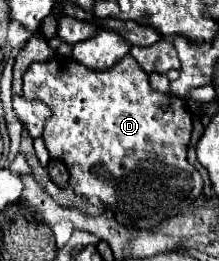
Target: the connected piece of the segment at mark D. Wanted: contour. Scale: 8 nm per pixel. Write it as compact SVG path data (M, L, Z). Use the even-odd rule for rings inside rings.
M65 56L31 64L23 76L23 98L45 102L53 110L43 130L45 148L51 160L63 160L67 166L69 186L75 194L85 200L99 198L105 208L115 210L119 224L137 230L155 228L163 220L187 210L201 196L203 178L187 162L187 146L193 132L187 102L153 90L149 76L131 56L121 58L115 66L101 72L89 70Z

